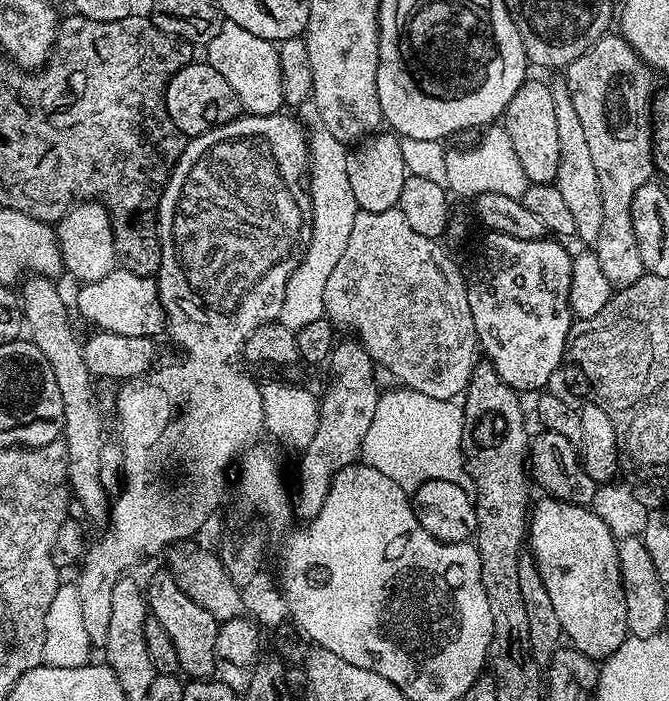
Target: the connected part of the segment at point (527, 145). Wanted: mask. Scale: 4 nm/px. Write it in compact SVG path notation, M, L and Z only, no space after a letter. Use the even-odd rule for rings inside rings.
M525 79L524 85L516 91L514 98L510 98L502 117L502 127L506 130L506 134L514 146L514 154L518 154L518 162L522 162L525 181L528 184L550 184L555 181L558 174L559 160L557 119L554 118L554 98L552 97L552 89L547 83L544 85L542 81L532 79Z

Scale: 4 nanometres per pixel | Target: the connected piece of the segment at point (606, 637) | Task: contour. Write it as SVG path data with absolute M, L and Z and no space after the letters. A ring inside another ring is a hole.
M543 499L537 504L535 501L530 512L530 523L526 528L526 540L527 543L532 543L530 551L536 559L538 574L542 574L542 582L546 582L550 603L554 606L554 614L558 614L558 622L567 643L591 660L603 662L630 635L626 622L626 598L618 566L618 540L607 528L603 518L591 507L568 504L565 500Z

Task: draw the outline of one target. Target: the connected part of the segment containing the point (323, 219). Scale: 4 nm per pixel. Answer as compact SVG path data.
M322 126L311 129L308 140L310 157L310 179L312 178L312 212L310 208L311 232L304 258L295 268L283 296L282 310L278 322L287 329L296 331L309 322L323 319L326 281L334 270L335 263L346 250L347 239L354 230L354 218L358 211L354 193L347 173L349 149L345 141L334 138L330 130Z

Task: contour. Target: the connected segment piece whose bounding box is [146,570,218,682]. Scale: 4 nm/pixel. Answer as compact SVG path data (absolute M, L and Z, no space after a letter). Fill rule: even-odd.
M163 570L152 580L152 585L146 588L146 603L151 616L162 622L163 629L170 636L174 644L174 651L178 654L180 672L185 677L199 682L207 680L216 671L214 666L214 642L218 621L213 618L198 602L194 602L176 585L176 578L171 571Z

